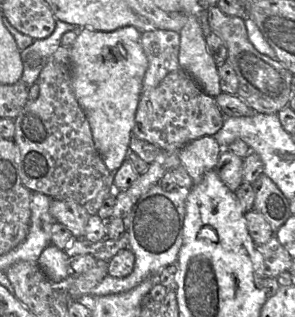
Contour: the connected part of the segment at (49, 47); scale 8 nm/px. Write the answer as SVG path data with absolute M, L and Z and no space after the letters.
M57 20L53 33L45 39L37 39L21 50L21 58L24 70L19 81L24 82L28 87L37 83L42 68L49 57L61 46L61 38L67 31L75 31L77 26Z

